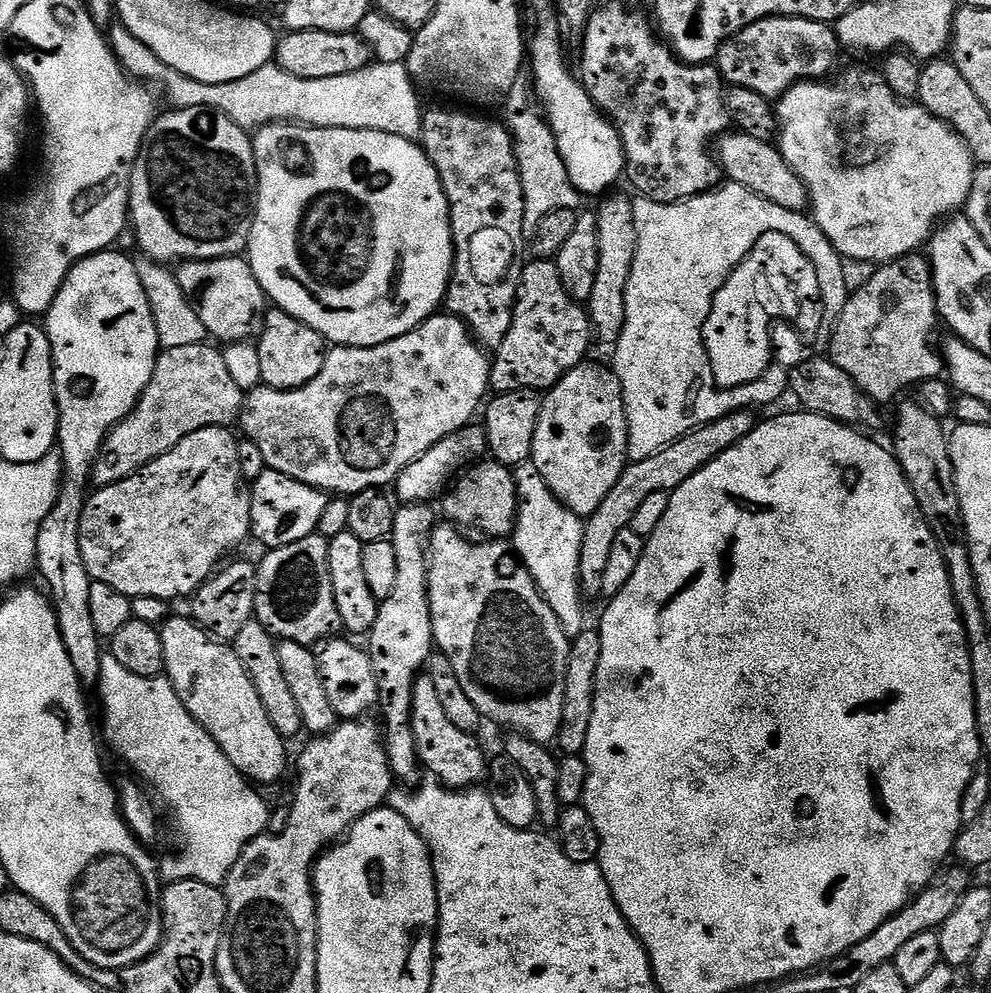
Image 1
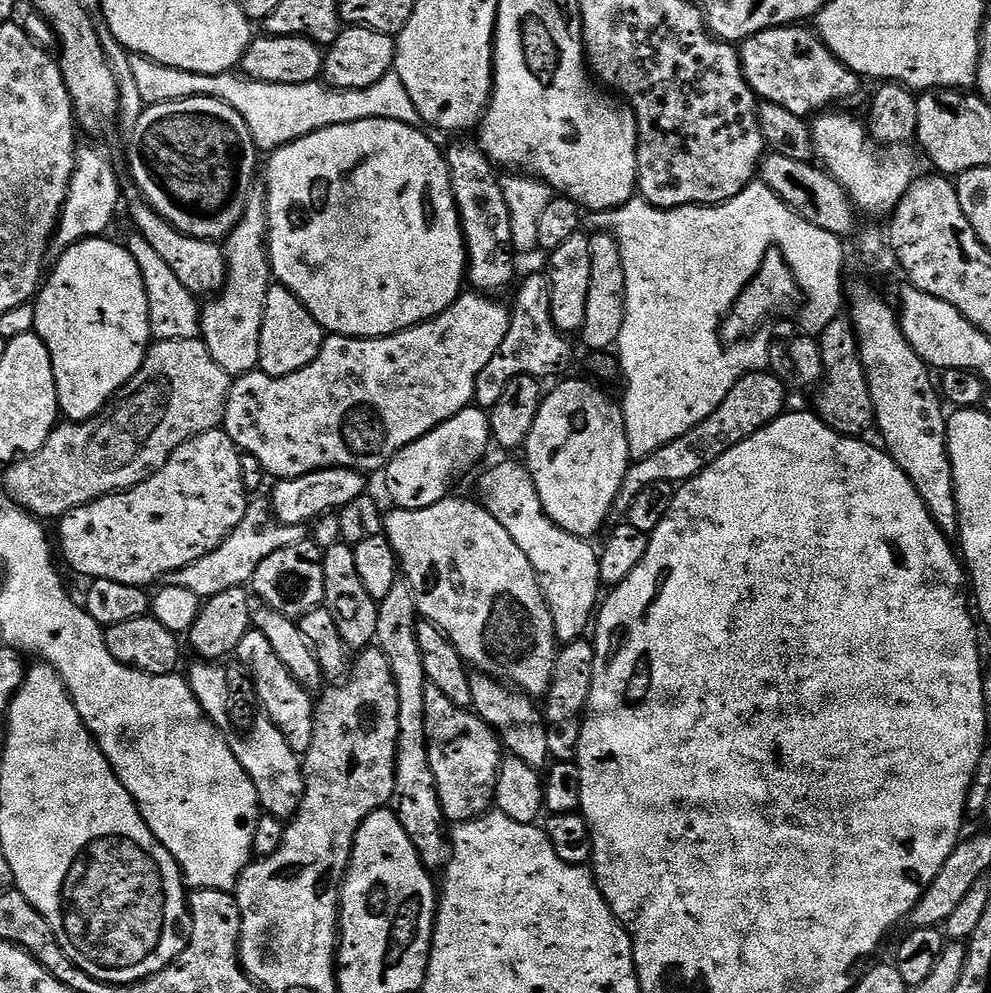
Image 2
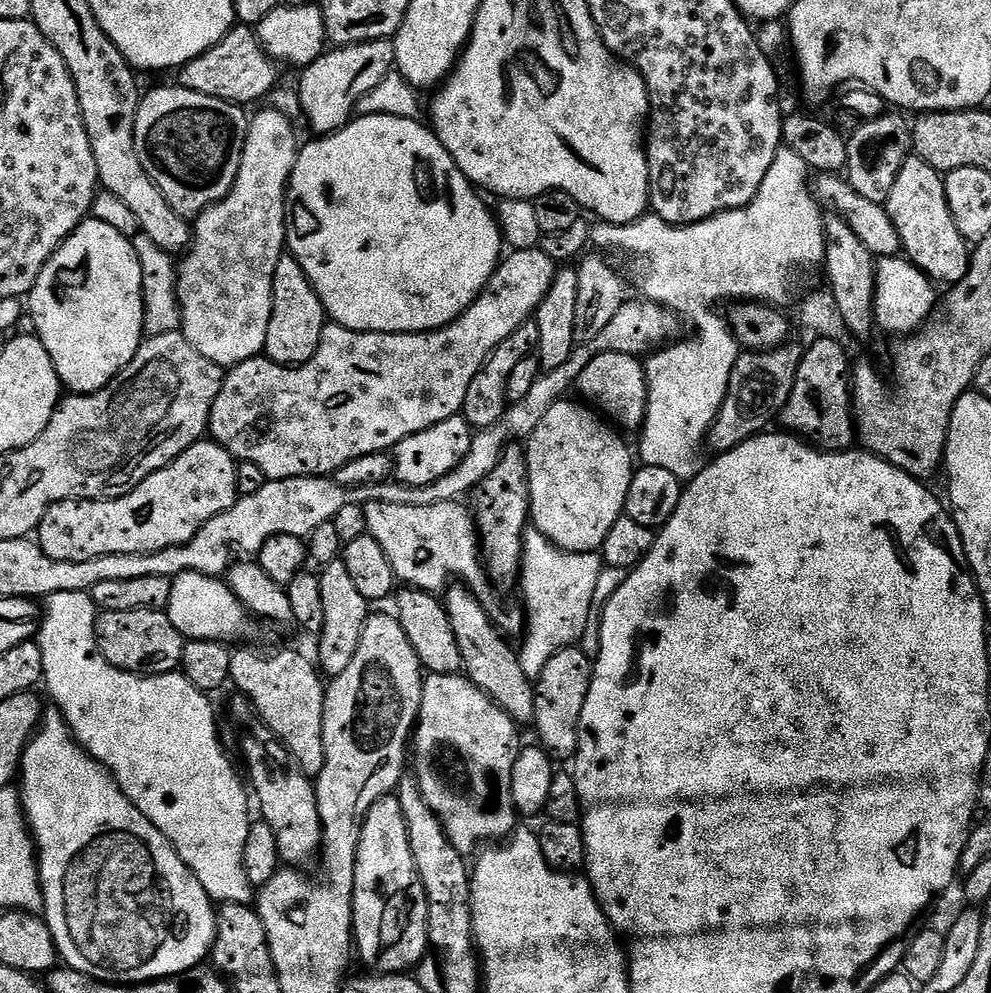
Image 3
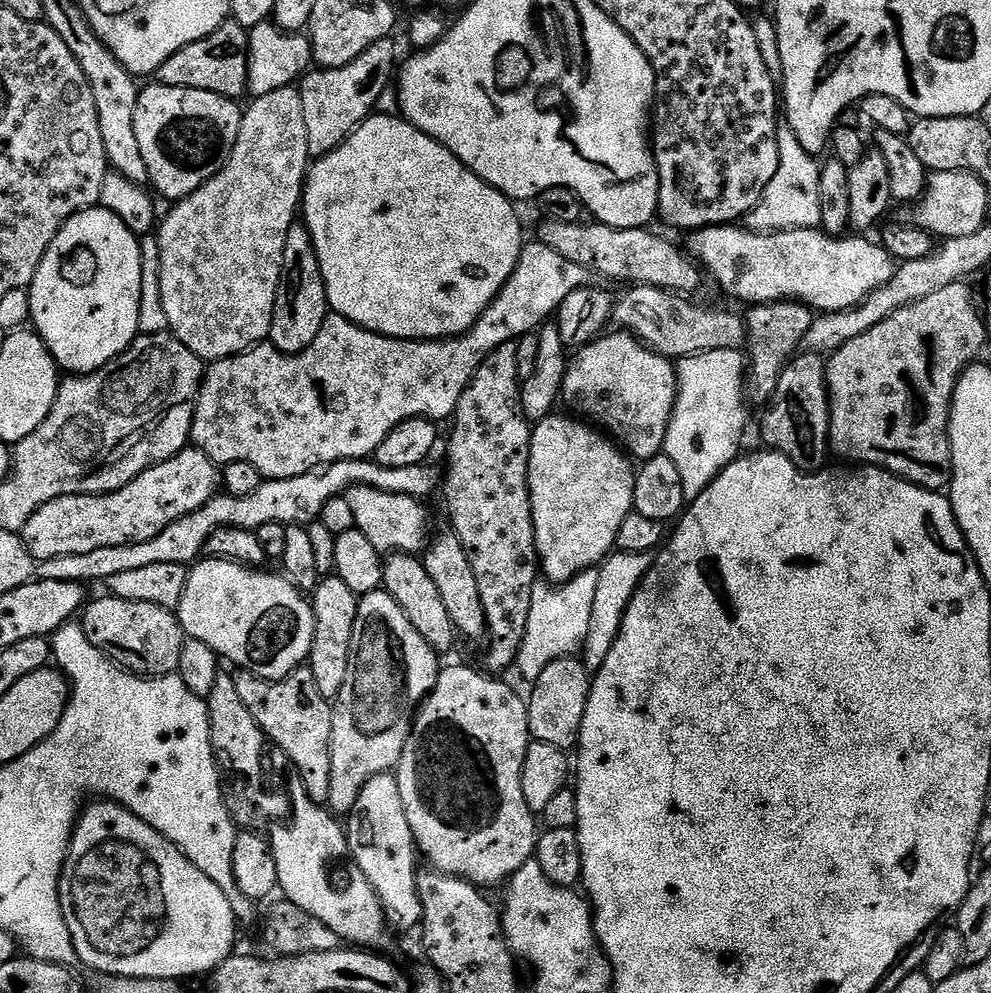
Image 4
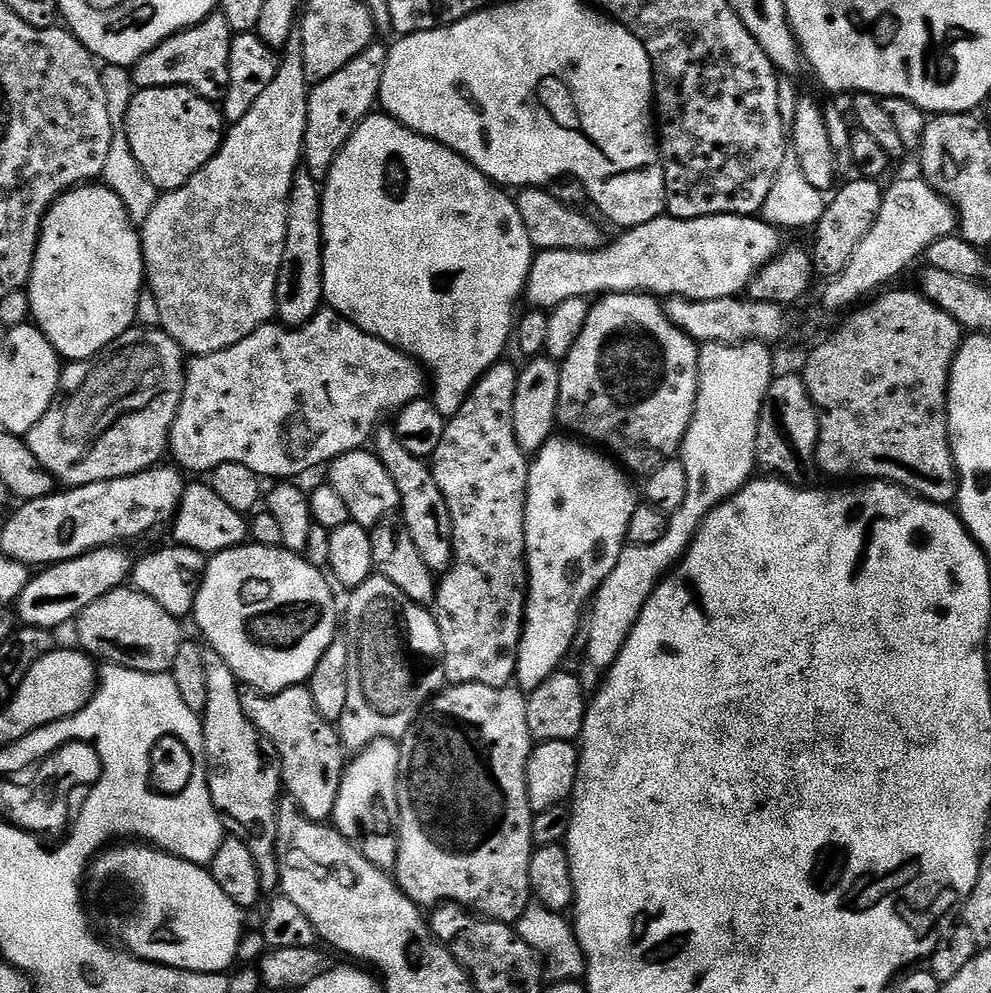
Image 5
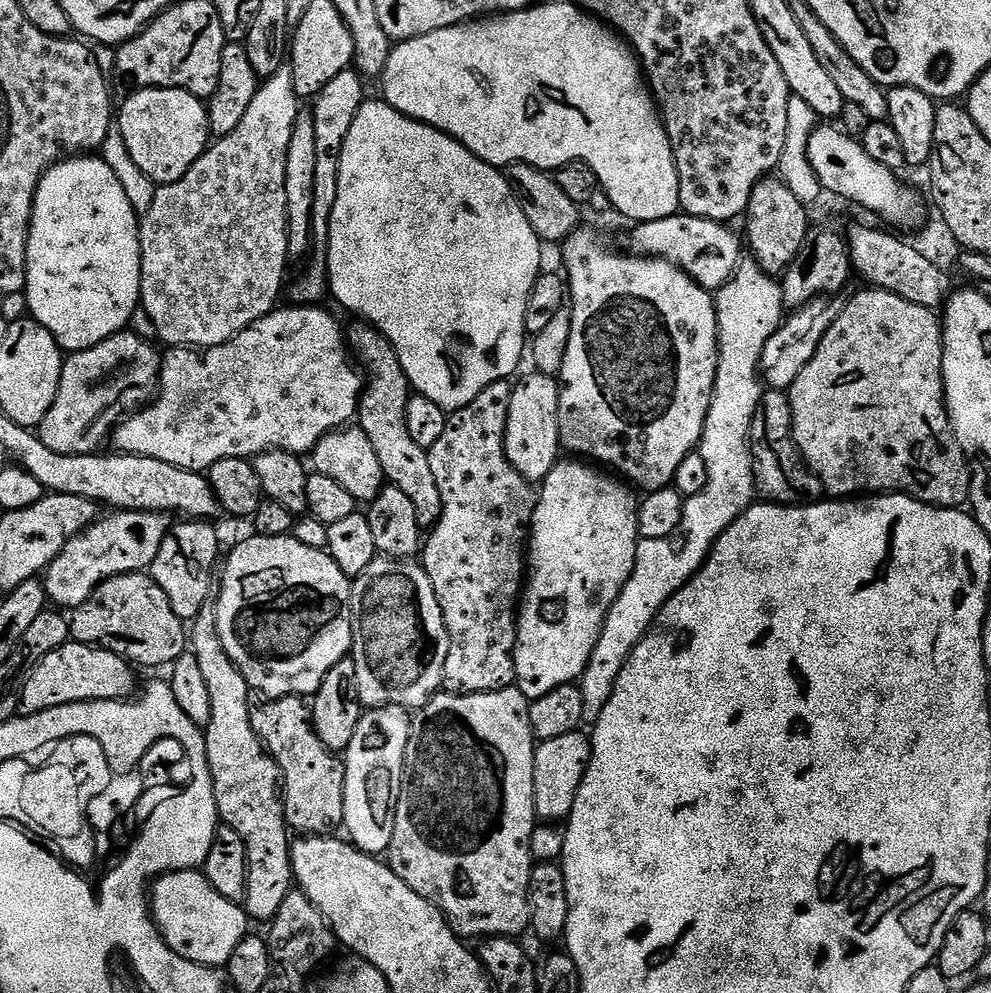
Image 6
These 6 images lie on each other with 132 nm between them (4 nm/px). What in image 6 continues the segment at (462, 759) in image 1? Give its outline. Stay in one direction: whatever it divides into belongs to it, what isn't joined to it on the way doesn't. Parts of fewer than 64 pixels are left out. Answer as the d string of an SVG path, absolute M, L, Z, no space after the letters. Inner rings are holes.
M499 688L497 692L473 692L471 694L437 694L412 716L410 734L406 742L406 758L402 770L402 790L396 807L394 818L394 838L390 838L390 846L386 853L389 868L422 898L435 904L440 913L447 918L448 924L461 938L476 936L519 937L519 932L527 933L530 928L530 906L528 905L528 887L534 861L530 854L530 838L538 823L536 815L536 799L534 798L534 762L536 761L537 741L530 730L530 701L524 697L519 688Z

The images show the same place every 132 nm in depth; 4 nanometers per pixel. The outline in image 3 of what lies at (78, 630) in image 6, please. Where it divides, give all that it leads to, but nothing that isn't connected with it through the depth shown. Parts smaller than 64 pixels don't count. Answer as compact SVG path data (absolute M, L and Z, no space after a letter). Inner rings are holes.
M167 611L100 612L96 617L98 650L116 668L136 676L160 676L180 668L186 637L170 622Z

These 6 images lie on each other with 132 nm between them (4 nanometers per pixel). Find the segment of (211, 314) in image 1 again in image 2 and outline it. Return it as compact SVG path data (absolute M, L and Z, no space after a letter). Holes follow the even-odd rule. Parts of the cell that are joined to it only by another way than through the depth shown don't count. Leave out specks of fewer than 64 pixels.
M125 187L122 196L126 201L126 208L128 204L128 216L132 219L131 227L142 238L146 238L146 242L150 242L150 247L170 265L170 270L174 270L182 286L186 286L186 290L190 290L197 298L208 298L219 293L228 278L228 260L224 256L223 247L211 240L184 236L174 226L170 226L170 222L166 222L162 214L158 214L149 206L148 201L140 195L139 188Z

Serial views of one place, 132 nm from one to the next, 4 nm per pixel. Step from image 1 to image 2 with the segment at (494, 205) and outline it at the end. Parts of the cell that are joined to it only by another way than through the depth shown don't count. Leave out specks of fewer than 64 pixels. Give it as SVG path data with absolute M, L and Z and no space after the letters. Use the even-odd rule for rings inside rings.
M476 142L450 145L446 148L446 159L452 189L456 195L456 205L460 211L464 245L468 248L467 283L481 294L500 294L512 279L517 279L517 276L516 264L512 261L514 251L511 242L510 213L500 185L501 177L498 175L497 165L489 160Z

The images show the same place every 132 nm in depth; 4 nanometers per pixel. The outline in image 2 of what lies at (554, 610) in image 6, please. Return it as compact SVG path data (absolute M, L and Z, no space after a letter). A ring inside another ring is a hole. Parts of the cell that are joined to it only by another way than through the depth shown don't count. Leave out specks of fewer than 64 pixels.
M561 379L553 392L549 391L545 395L544 400L540 403L538 410L538 418L534 418L534 426L530 426L530 434L528 435L528 442L524 445L522 452L523 455L528 455L526 459L526 467L534 478L534 486L538 490L538 498L542 498L542 510L546 510L546 514L558 526L562 526L562 530L566 530L575 536L582 536L585 538L592 538L592 535L603 526L608 520L608 515L613 515L616 499L618 498L618 490L622 486L622 478L626 478L628 473L628 466L630 457L628 454L628 439L626 438L626 426L624 425L624 410L619 403L616 404L597 386L591 379L588 380L564 380Z

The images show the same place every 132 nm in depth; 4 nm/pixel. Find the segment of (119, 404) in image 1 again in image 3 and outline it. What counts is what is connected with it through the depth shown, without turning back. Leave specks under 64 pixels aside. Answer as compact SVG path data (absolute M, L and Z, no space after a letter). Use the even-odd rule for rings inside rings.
M95 218L85 220L46 262L42 274L38 274L38 282L34 282L26 297L26 308L34 318L36 335L42 346L46 346L61 385L78 396L102 390L102 386L110 383L131 362L145 339L142 266L138 254L134 254L131 239L106 222Z

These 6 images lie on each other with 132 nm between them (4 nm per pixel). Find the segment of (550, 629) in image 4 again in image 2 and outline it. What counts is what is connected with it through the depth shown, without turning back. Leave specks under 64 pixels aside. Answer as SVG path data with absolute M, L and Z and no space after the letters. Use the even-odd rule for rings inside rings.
M504 460L489 472L482 473L478 500L486 511L502 522L502 526L506 526L506 534L510 534L522 554L530 558L530 566L534 566L540 589L554 618L557 641L566 645L581 639L587 628L589 631L602 600L597 549L592 549L585 537L562 530L562 526L554 523L546 510L542 510L542 498L538 498L534 478L521 461L519 464L516 460Z

